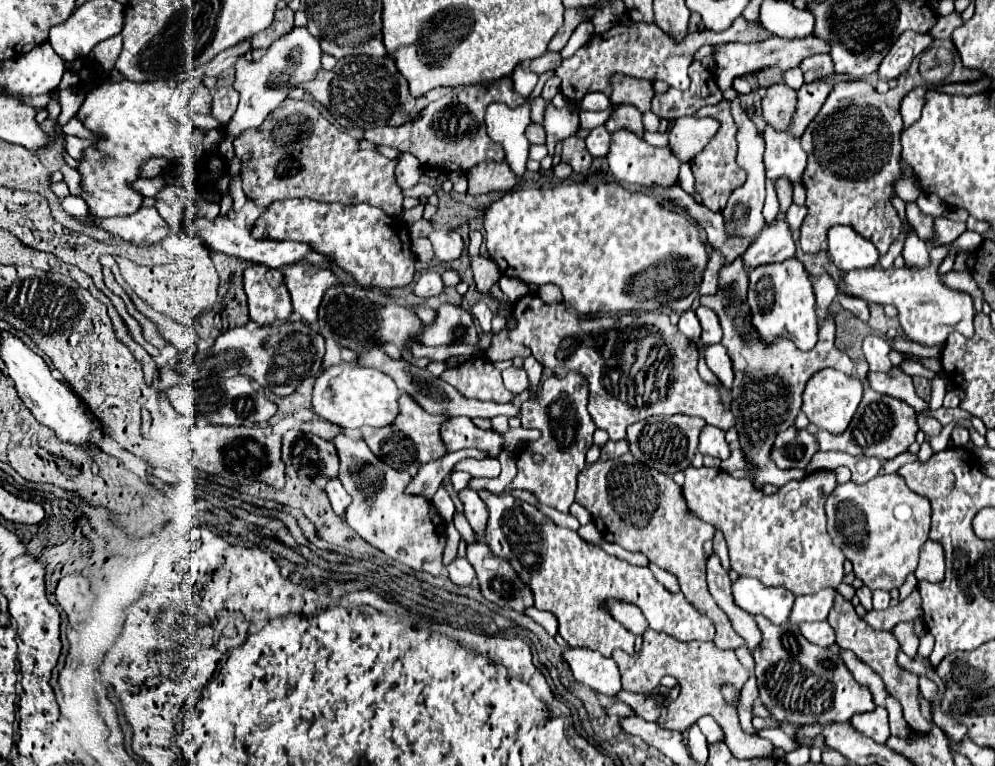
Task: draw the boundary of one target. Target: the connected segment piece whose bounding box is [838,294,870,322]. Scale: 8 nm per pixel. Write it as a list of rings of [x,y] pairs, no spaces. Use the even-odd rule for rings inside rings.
[[[838,294],[838,302],[840,302],[846,310],[850,310],[854,316],[858,316],[862,322],[868,322],[868,318],[870,318],[870,306],[868,306],[866,300],[854,300],[854,298],[850,298],[850,296]]]

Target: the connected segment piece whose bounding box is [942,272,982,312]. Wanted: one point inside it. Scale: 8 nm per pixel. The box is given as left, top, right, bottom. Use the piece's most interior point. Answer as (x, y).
(963, 281)

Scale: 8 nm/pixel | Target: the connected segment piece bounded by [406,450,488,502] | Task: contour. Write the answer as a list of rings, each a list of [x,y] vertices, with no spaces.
[[[456,450],[456,452],[448,452],[442,460],[422,464],[418,474],[406,486],[406,494],[422,496],[422,498],[426,498],[430,502],[434,492],[438,490],[440,482],[446,476],[450,476],[456,462],[460,462],[462,458],[486,458],[486,456],[488,456],[488,452],[482,452],[482,450]]]

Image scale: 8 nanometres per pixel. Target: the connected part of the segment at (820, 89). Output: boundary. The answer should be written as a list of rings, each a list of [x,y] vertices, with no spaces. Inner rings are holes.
[[[816,80],[812,84],[804,84],[798,90],[798,108],[796,108],[792,126],[790,126],[794,136],[798,136],[798,138],[802,136],[806,126],[812,122],[812,118],[818,114],[818,110],[826,102],[830,90],[832,90],[832,84],[828,84],[824,80]]]

